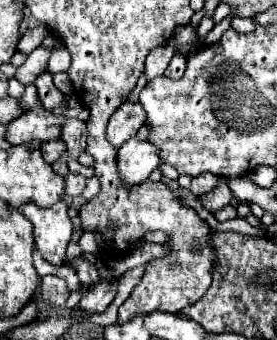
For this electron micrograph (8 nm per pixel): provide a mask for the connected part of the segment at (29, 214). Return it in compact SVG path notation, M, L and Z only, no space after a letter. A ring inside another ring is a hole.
M59 200L51 208L37 208L35 204L25 204L21 212L33 224L33 238L37 250L45 256L47 262L61 266L65 262L67 246L73 236L73 222L67 214L65 200Z

